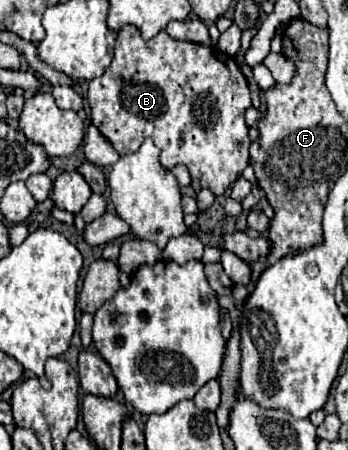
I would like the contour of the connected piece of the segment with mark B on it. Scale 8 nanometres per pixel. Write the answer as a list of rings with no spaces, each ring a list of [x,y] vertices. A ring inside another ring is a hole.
[[[126,25],[118,33],[116,53],[110,67],[102,77],[90,81],[88,101],[92,107],[92,123],[112,143],[118,155],[138,151],[142,139],[152,137],[162,153],[160,163],[166,169],[184,165],[190,177],[198,179],[200,185],[210,189],[216,197],[224,195],[248,165],[250,137],[244,113],[252,105],[252,97],[240,65],[220,49],[190,41],[176,41],[166,31],[160,31],[152,39],[142,39],[134,25]]]

